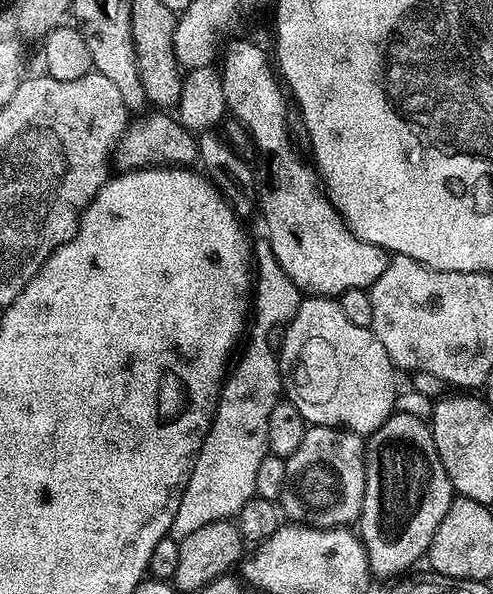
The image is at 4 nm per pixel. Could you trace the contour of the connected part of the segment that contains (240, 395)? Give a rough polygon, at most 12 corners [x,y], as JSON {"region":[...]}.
{"region":[[254,245],[254,324],[182,491],[175,541],[256,496],[282,399],[272,325],[301,300]]}

